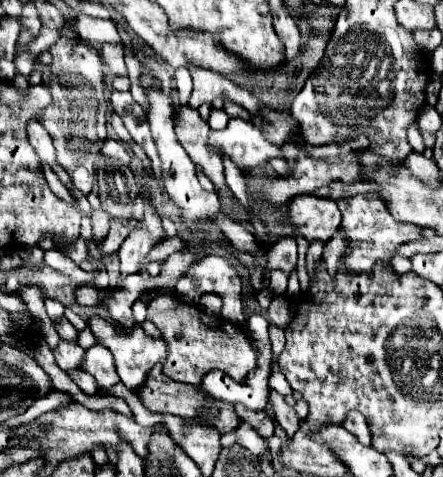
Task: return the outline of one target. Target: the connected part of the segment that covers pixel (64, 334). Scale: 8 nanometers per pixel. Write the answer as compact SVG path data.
M66 317L56 319L54 327L56 327L56 331L58 331L58 335L60 335L62 339L76 339L76 327L74 327Z

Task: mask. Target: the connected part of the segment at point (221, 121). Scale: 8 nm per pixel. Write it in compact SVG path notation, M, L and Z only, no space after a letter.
M212 109L212 111L210 111L208 124L213 130L221 130L226 127L229 119L230 117L226 115L226 111L223 109Z

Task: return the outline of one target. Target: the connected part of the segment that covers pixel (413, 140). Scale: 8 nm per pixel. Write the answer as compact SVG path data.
M412 123L412 125L408 127L408 141L410 141L410 145L414 147L414 151L424 151L424 141L422 141L422 135L420 135L416 123Z

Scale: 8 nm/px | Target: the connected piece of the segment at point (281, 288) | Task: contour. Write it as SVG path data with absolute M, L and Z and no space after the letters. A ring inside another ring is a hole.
M280 270L270 271L270 288L272 288L277 295L286 293L288 284L288 277Z

